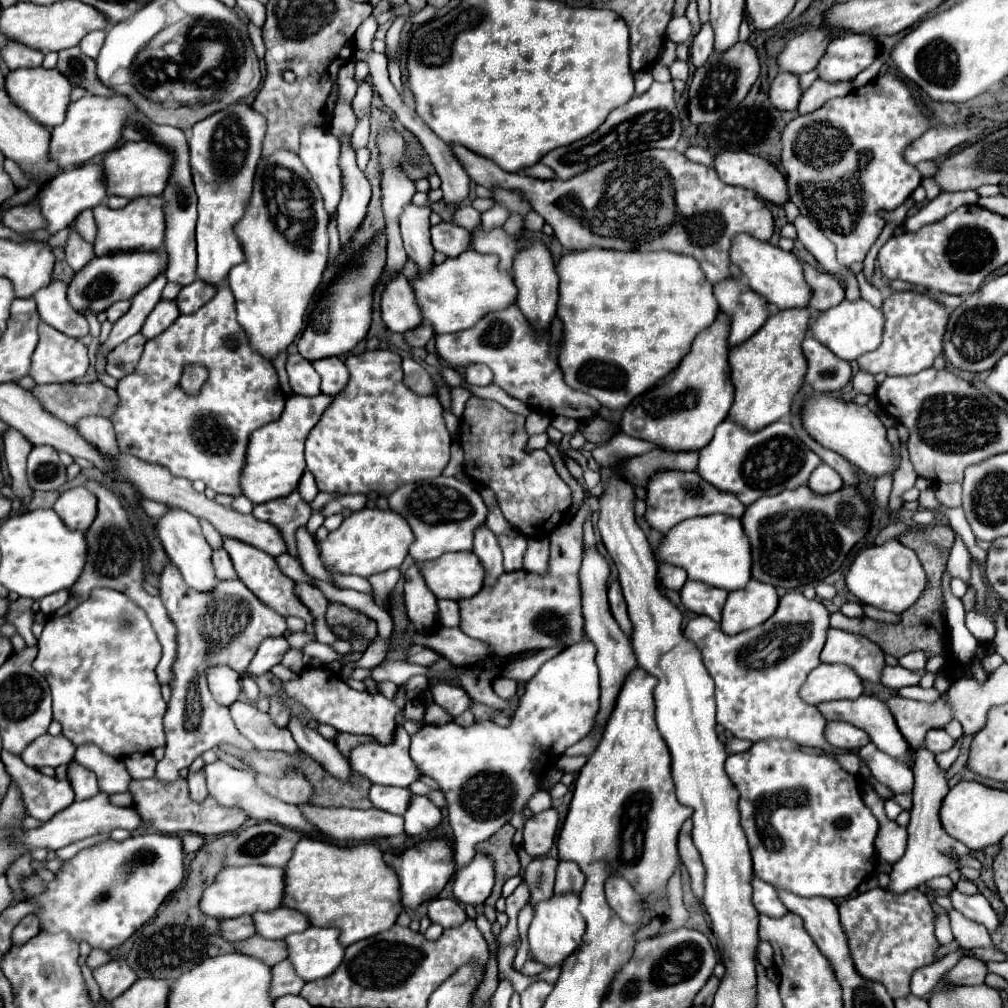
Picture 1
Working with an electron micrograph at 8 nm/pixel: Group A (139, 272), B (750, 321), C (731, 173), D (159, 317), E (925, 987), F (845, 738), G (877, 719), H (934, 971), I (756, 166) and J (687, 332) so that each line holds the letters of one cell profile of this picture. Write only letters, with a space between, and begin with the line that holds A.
A
B
C I
D
E H
F
G
J

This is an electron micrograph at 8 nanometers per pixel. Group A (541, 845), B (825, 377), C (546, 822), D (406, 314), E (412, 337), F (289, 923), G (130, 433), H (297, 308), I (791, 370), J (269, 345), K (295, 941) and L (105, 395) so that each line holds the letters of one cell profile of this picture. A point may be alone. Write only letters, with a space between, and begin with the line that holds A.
A C
B
D
E
F
G
H J
I
K
L

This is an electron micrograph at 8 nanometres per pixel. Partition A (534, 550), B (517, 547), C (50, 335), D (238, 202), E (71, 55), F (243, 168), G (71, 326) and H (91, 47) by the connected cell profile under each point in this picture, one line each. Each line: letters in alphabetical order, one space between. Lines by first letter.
A
B
C
D F
E
G
H

